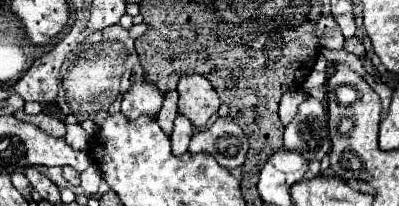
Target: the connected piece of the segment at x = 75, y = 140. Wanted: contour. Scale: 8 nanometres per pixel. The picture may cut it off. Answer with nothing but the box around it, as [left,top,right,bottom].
[65,123,89,151]

